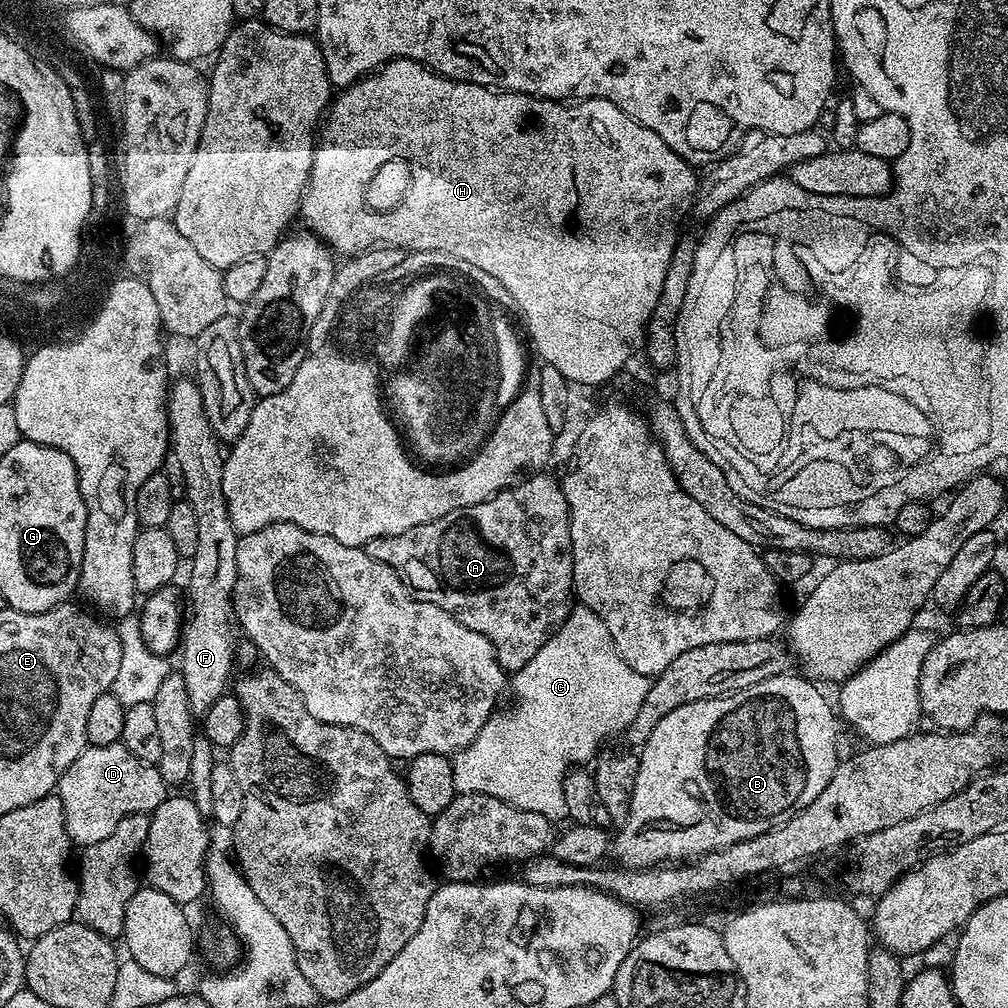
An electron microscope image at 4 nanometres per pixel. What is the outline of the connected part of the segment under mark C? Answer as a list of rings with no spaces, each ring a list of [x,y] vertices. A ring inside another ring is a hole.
[[[577,603],[546,646],[511,677],[510,692],[516,695],[516,705],[509,712],[500,710],[493,714],[482,730],[478,730],[474,742],[451,757],[457,793],[486,794],[514,808],[542,814],[553,822],[564,820],[567,817],[562,792],[565,774],[573,766],[587,765],[587,760],[591,761],[605,747],[604,740],[624,733],[642,707],[649,683],[649,677],[638,674],[638,670],[630,670],[630,666],[622,662],[610,638],[610,630],[602,626],[602,618],[585,604]]]

